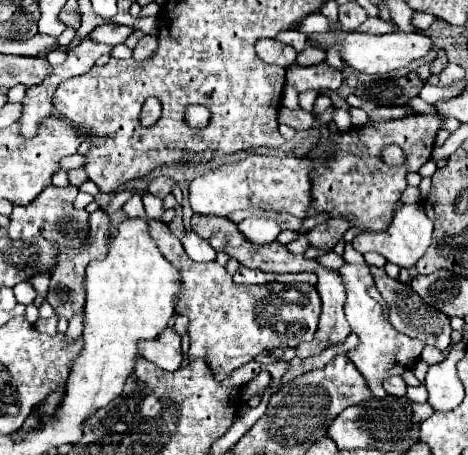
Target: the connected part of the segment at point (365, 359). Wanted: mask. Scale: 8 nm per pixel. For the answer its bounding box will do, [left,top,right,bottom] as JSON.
[340,242,424,398]

